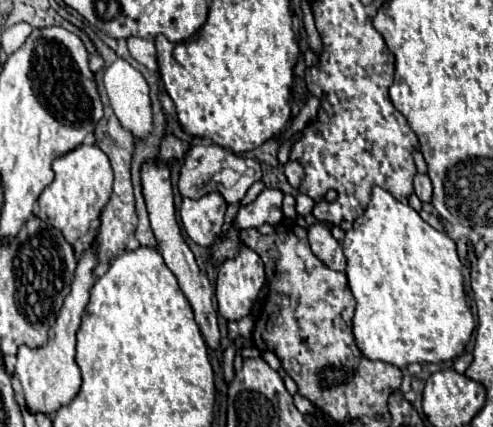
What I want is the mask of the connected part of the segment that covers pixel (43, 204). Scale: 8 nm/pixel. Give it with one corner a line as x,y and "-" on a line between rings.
80,145
64,155
58,155
52,163
54,181
40,193
38,217
48,225
60,229
68,243
84,237
90,223
102,213
112,195
112,167
104,151
96,145

